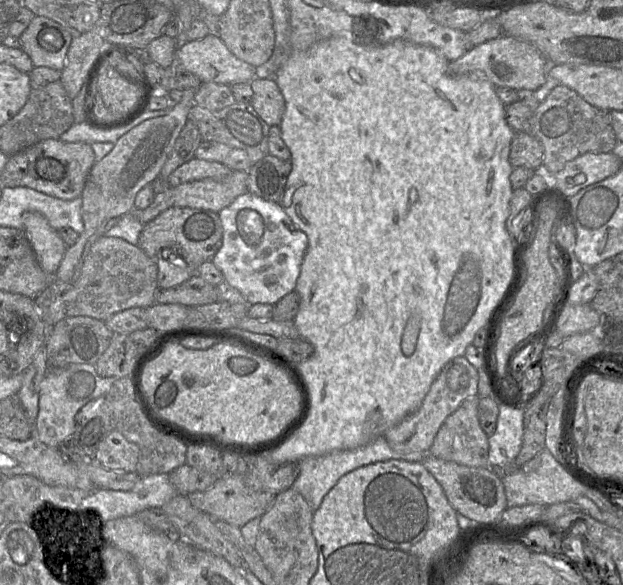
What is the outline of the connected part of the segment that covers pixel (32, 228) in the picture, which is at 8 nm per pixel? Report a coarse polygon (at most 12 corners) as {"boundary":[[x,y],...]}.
{"boundary":[[41,213],[21,219],[37,262],[54,276],[66,244]]}

